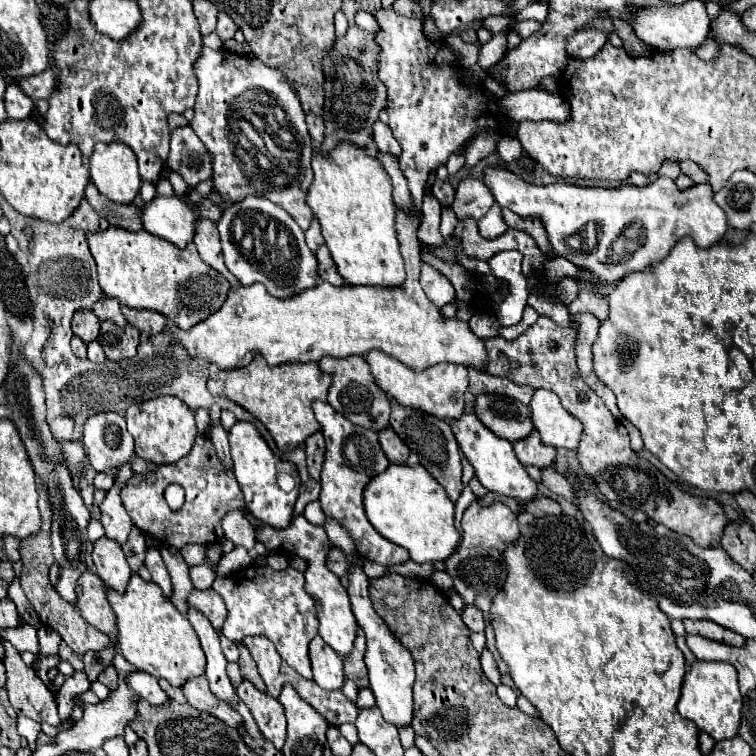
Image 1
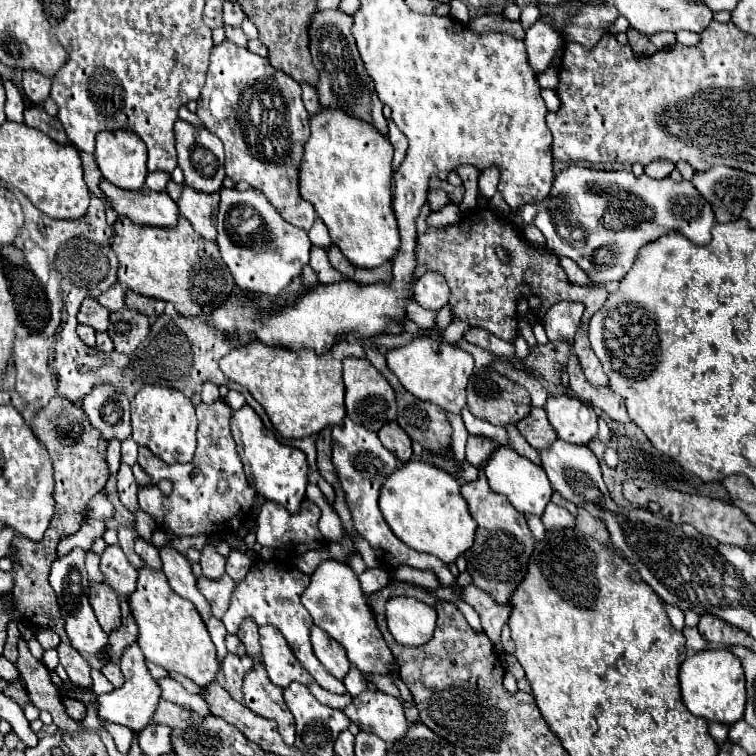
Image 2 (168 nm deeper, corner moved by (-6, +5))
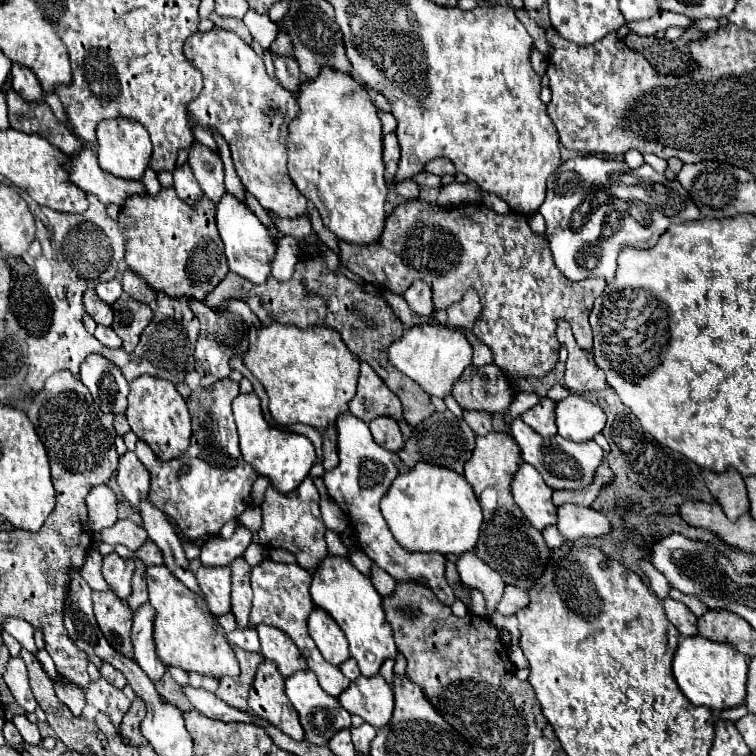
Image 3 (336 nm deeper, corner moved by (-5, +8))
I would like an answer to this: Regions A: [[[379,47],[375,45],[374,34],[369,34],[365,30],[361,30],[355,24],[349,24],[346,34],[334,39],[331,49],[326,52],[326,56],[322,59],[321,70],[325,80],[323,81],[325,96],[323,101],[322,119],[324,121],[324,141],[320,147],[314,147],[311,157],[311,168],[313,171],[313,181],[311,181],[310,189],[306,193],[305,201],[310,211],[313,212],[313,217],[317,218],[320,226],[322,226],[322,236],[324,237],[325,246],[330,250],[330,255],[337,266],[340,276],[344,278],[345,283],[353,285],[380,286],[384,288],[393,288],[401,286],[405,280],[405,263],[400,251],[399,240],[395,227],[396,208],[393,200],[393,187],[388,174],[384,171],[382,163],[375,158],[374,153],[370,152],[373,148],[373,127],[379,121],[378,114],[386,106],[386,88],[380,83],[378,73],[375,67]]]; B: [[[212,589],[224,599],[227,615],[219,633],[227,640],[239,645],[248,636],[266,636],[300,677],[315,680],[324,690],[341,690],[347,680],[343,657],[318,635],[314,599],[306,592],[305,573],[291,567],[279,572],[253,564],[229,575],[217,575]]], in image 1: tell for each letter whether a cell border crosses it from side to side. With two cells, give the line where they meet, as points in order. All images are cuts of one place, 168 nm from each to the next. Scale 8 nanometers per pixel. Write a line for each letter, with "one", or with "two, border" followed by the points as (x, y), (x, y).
A: two, border (319, 148), (327, 152), (340, 141), (346, 140), (369, 150)
B: two, border (317, 635), (309, 642), (307, 652), (313, 679)

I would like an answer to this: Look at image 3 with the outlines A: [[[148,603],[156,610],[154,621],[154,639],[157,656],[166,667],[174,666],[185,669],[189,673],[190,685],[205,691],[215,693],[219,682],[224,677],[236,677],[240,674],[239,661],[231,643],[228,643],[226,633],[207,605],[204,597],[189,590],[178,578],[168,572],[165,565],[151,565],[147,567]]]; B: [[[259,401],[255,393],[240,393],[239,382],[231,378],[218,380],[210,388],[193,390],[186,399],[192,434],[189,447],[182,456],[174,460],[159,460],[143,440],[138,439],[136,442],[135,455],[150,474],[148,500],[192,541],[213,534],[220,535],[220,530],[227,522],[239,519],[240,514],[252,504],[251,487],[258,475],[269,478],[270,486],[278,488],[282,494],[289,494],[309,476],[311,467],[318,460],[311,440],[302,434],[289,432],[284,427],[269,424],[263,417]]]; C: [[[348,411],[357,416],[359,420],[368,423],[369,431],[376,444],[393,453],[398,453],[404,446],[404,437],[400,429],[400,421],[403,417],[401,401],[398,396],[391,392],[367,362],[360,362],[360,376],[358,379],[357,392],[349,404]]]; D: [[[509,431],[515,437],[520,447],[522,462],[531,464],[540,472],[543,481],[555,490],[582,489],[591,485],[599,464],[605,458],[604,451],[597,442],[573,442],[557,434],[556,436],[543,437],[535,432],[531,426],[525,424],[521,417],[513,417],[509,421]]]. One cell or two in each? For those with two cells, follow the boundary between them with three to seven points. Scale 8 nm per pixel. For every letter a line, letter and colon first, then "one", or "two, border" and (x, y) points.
A: two, border (190, 672), (208, 674), (217, 679)
B: two, border (240, 393), (231, 403), (239, 451), (257, 475)
C: two, border (398, 422), (393, 417), (380, 416), (368, 423)
D: one

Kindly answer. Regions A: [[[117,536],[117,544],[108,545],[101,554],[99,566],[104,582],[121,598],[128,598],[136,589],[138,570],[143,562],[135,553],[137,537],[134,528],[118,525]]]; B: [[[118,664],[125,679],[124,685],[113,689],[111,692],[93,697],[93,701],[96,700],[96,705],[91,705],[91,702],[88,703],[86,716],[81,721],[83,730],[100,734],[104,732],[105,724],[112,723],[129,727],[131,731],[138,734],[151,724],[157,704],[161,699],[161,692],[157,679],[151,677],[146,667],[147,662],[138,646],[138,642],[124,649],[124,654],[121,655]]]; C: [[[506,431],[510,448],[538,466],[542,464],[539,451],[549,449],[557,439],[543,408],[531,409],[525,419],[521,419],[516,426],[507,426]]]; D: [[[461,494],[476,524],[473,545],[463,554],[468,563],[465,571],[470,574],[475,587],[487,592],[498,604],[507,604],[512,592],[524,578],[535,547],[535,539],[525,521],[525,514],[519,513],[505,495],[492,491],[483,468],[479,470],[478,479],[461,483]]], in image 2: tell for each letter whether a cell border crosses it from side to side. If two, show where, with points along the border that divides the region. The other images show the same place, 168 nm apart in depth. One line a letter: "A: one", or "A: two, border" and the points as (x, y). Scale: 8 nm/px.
A: two, border (117, 544), (126, 557), (137, 570)
B: one
C: two, border (514, 426), (522, 437), (538, 452)
D: one

